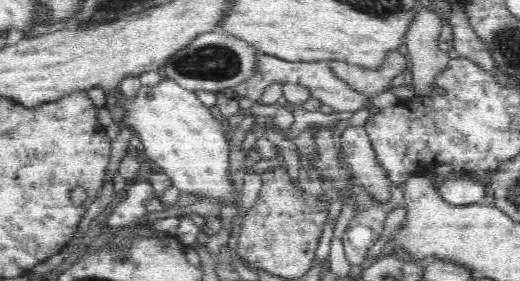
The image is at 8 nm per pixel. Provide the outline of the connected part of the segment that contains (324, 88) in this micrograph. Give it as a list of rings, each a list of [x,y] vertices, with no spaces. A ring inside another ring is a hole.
[[[262,51],[258,52],[257,61],[254,76],[232,88],[239,98],[244,97],[252,99],[252,101],[258,101],[264,94],[266,86],[274,83],[292,83],[305,86],[313,98],[320,100],[321,104],[331,106],[334,111],[354,113],[361,108],[368,108],[372,104],[369,95],[352,89],[348,83],[338,78],[329,68],[327,61],[288,62],[286,59],[264,54]]]

